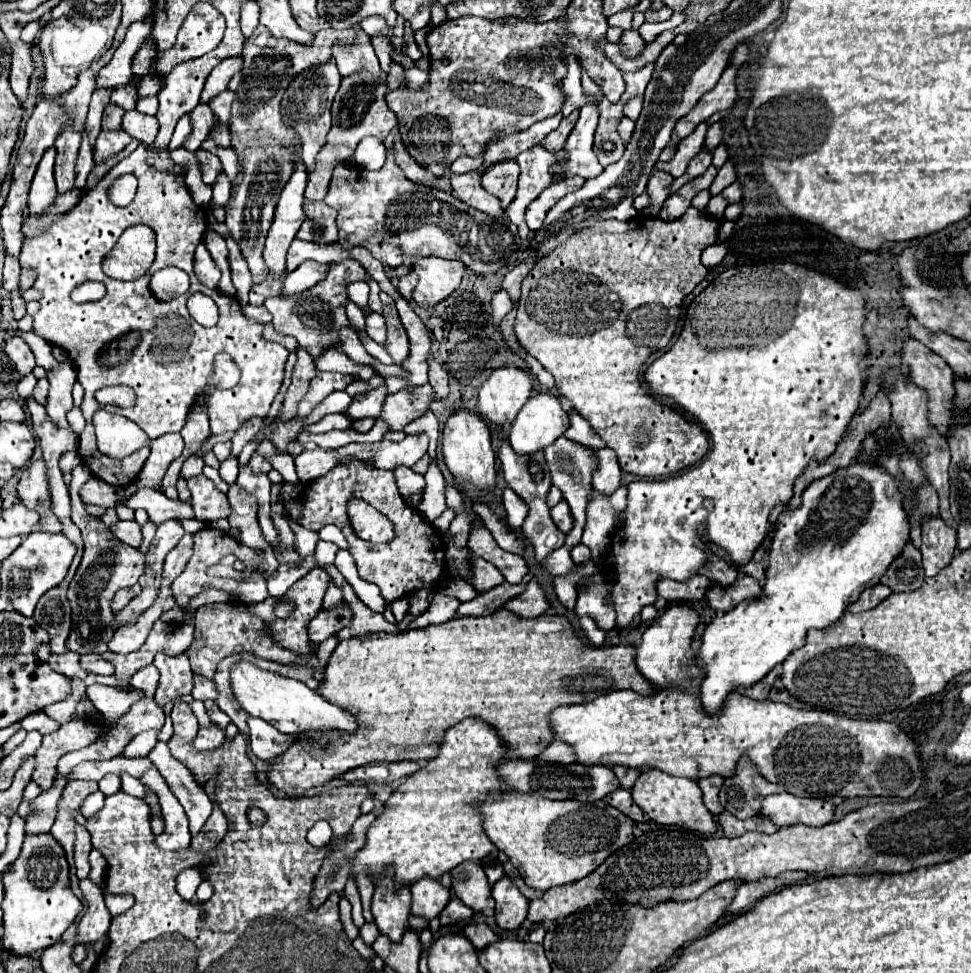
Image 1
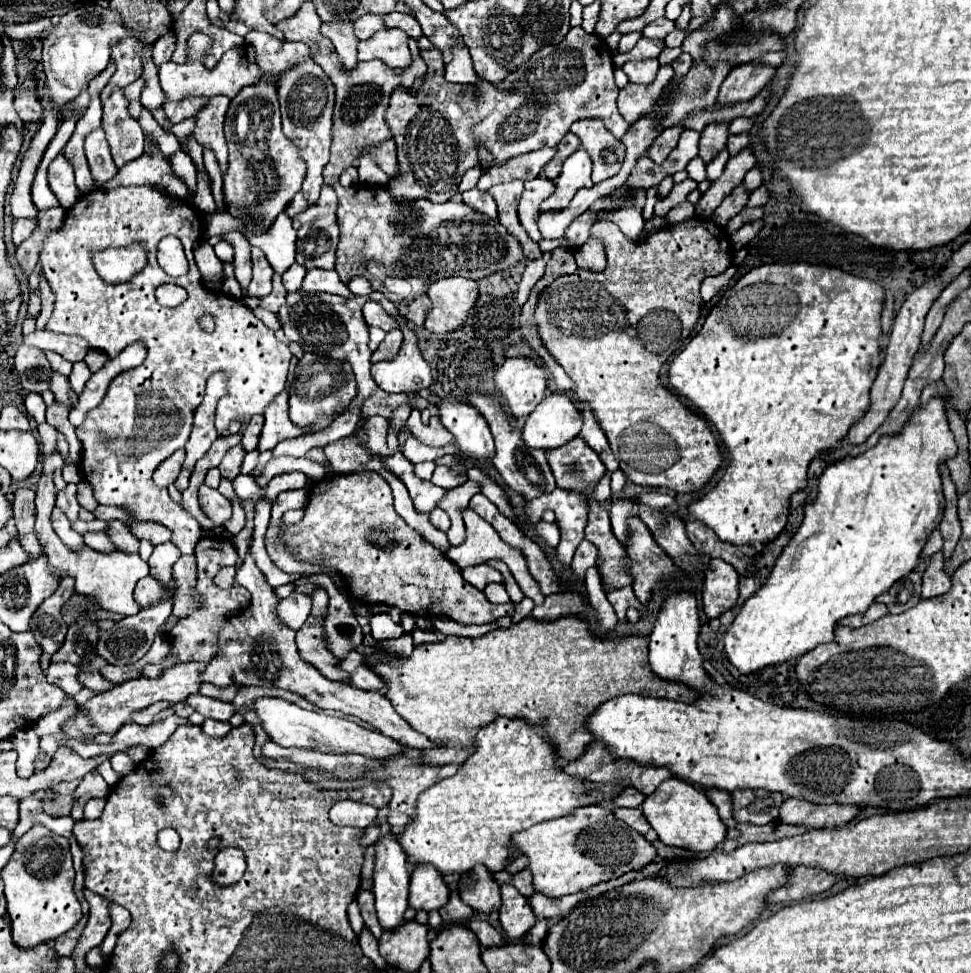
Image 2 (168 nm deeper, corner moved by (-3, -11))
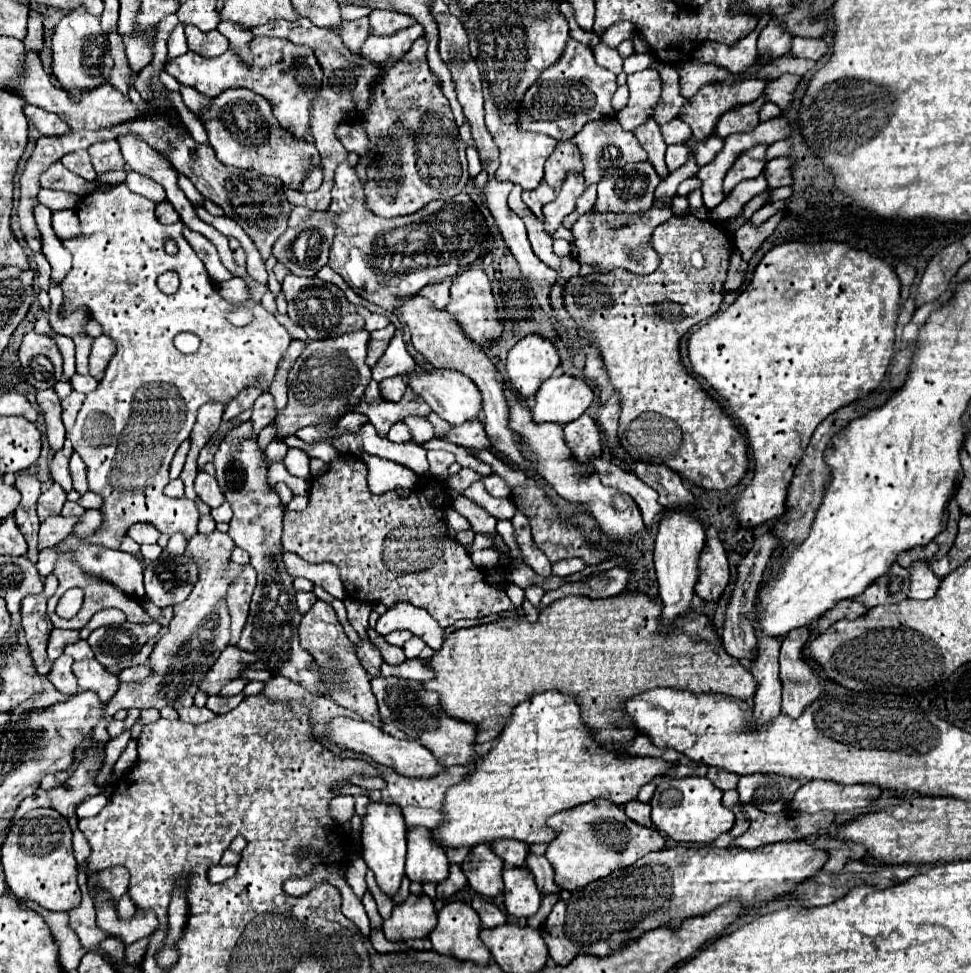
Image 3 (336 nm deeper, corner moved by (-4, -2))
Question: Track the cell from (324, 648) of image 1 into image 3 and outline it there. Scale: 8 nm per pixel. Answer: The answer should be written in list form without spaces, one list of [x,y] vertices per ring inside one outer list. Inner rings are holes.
[[[416,658],[416,660],[406,660],[398,666],[390,666],[390,664],[382,664],[380,668],[380,676],[388,678],[388,676],[396,676],[396,678],[406,678],[406,680],[430,680],[434,678],[434,672],[430,672],[430,668],[426,668],[424,658]]]

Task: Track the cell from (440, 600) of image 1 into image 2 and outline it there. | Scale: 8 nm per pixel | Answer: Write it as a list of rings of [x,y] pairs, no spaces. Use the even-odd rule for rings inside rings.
[[[415,629],[413,631],[413,643],[415,645],[423,645],[423,643],[429,643],[429,641],[439,641],[439,637],[437,637],[437,633],[435,631],[421,631],[421,629]]]

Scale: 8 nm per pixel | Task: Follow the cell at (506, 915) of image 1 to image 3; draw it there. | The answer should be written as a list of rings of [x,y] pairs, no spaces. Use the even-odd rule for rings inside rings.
[[[506,868],[504,886],[504,906],[512,918],[530,918],[538,912],[542,896],[528,868]]]

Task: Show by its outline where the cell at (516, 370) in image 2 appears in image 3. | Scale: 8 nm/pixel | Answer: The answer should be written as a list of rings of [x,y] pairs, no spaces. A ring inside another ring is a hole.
[[[538,334],[518,340],[506,358],[506,372],[512,390],[520,398],[532,398],[558,364],[560,358],[550,340],[540,338]]]

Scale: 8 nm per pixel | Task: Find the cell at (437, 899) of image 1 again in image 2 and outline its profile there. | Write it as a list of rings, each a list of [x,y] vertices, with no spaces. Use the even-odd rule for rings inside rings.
[[[417,865],[409,883],[409,905],[413,909],[435,911],[449,901],[449,887],[433,865]]]

